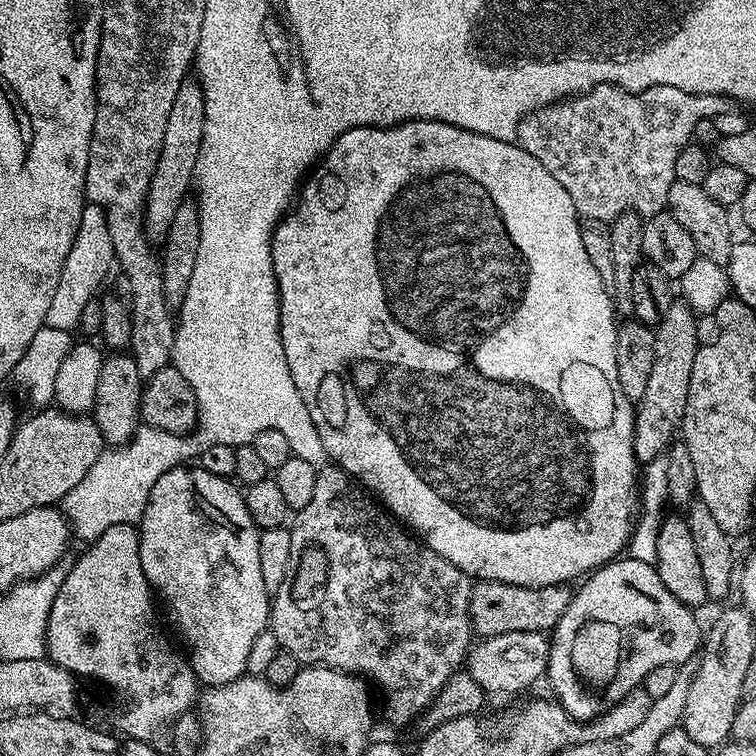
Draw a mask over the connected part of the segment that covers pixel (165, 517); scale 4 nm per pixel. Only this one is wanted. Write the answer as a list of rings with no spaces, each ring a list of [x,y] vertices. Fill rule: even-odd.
[[[198,466],[171,468],[169,472],[162,474],[162,478],[158,478],[158,482],[154,483],[143,516],[138,521],[138,531],[142,570],[146,574],[149,584],[158,593],[159,599],[161,596],[168,603],[168,608],[172,611],[172,616],[176,619],[176,624],[180,627],[185,642],[188,643],[186,659],[191,664],[192,673],[195,674],[197,681],[204,686],[215,686],[234,682],[238,677],[245,675],[248,672],[250,646],[258,638],[258,634],[265,632],[270,624],[270,594],[266,590],[266,586],[262,586],[262,569],[258,562],[258,542],[261,529],[257,528],[250,518],[250,510],[246,510],[243,491],[232,480],[218,478],[218,474],[206,474],[206,470],[202,470]]]

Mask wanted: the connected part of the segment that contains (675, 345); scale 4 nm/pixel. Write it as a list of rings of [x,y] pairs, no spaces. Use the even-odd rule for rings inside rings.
[[[676,300],[657,325],[653,372],[635,411],[634,450],[639,463],[647,464],[663,455],[683,425],[686,401],[689,398],[690,374],[700,345],[697,315],[687,301]]]

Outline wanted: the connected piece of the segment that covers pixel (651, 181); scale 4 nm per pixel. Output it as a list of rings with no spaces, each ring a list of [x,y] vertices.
[[[600,84],[597,88],[590,89],[589,92],[582,92],[579,96],[573,96],[555,104],[548,104],[544,108],[538,109],[537,112],[531,112],[529,116],[524,117],[524,121],[518,126],[516,140],[520,147],[525,148],[530,154],[534,154],[534,158],[538,158],[538,162],[542,162],[542,166],[546,166],[546,170],[550,170],[550,174],[554,174],[554,178],[558,178],[558,182],[562,182],[562,187],[566,190],[566,194],[570,194],[577,213],[584,220],[613,222],[624,212],[630,211],[639,213],[640,216],[647,218],[655,216],[657,212],[665,211],[668,195],[670,194],[670,186],[677,180],[678,154],[682,154],[682,150],[686,145],[693,143],[697,123],[702,119],[710,119],[718,114],[731,112],[733,108],[734,101],[731,96],[694,94],[686,90],[678,90],[678,86],[654,86],[641,92],[627,92],[625,88],[620,88],[616,84]]]

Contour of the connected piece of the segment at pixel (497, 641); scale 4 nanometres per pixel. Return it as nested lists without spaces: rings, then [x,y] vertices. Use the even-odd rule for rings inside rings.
[[[514,630],[514,634],[489,636],[471,645],[466,657],[466,671],[489,693],[524,692],[539,676],[541,679],[547,673],[549,643],[545,633],[534,630]]]

